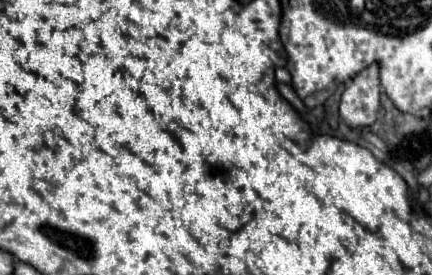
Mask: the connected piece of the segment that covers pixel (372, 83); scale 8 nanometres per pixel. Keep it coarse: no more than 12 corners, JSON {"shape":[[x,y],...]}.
{"shape":[[378,66],[354,76],[340,100],[348,128],[376,122]]}

